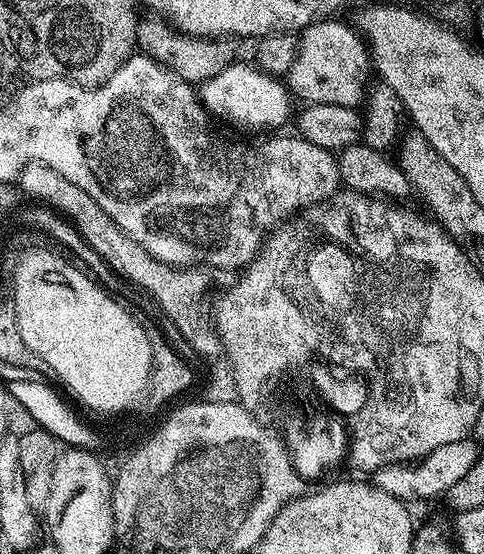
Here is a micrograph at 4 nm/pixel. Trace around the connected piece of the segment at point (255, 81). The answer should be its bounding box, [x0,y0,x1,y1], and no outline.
[201,64,289,126]

